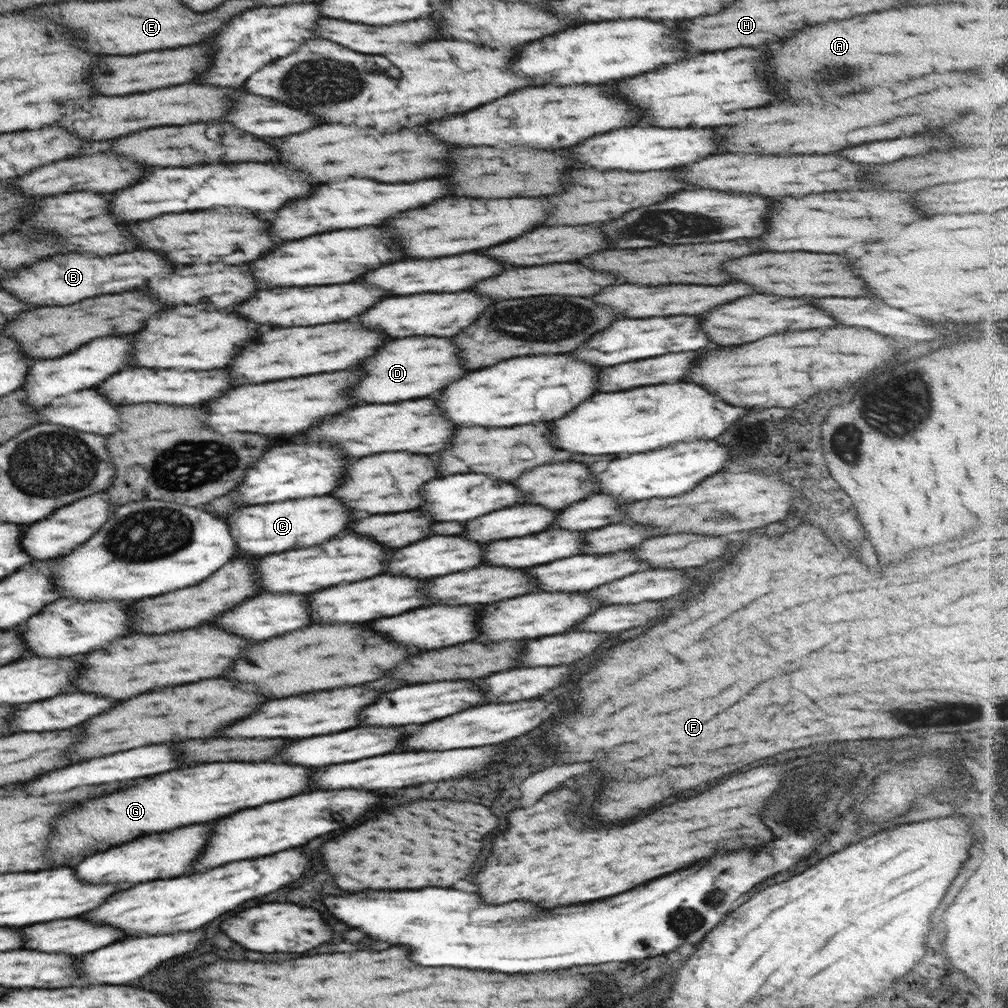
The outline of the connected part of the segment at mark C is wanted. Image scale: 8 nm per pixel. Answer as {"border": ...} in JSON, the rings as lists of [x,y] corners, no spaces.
{"border":[[[318,496],[318,498],[300,498],[288,502],[272,502],[260,506],[242,506],[234,514],[229,514],[226,524],[240,552],[244,554],[276,554],[292,548],[316,546],[334,538],[344,530],[346,524],[352,522],[352,514],[346,510],[338,498]]]}

